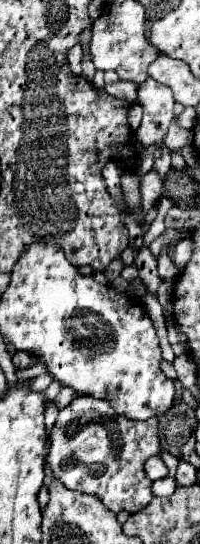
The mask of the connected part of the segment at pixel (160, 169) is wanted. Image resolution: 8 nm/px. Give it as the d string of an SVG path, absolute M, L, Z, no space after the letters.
M161 148L161 156L158 158L158 160L154 161L153 169L158 172L161 180L164 180L168 171L171 169L171 156L169 148Z

